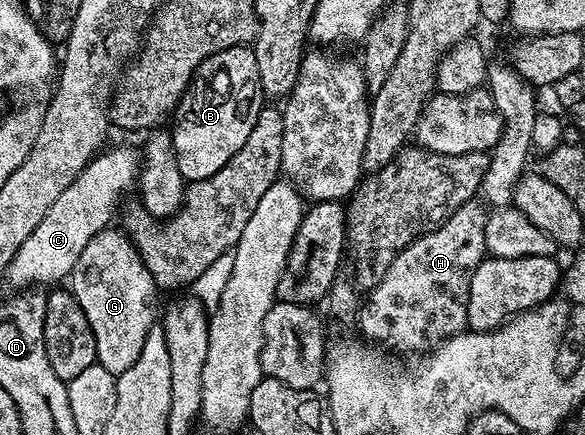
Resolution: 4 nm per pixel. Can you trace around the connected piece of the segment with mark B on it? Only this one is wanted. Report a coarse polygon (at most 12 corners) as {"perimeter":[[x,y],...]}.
{"perimeter":[[252,47],[194,72],[172,113],[186,182],[223,170],[263,107]]}

